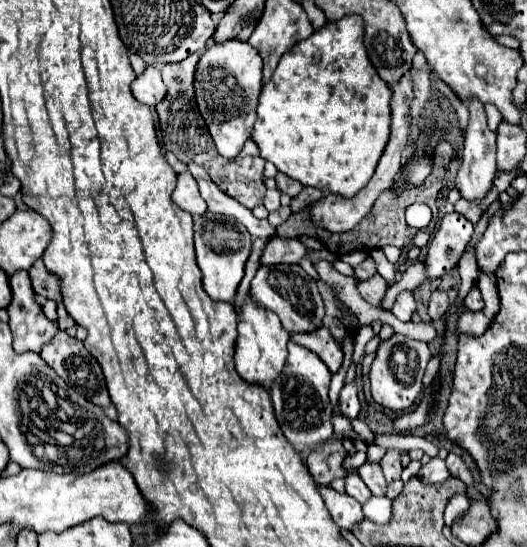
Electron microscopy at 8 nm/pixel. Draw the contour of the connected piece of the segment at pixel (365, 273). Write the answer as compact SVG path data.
M367 257L361 265L355 267L355 275L357 275L357 279L361 279L361 281L371 279L375 273L377 273L377 269L375 269L375 261L373 261L371 257Z

